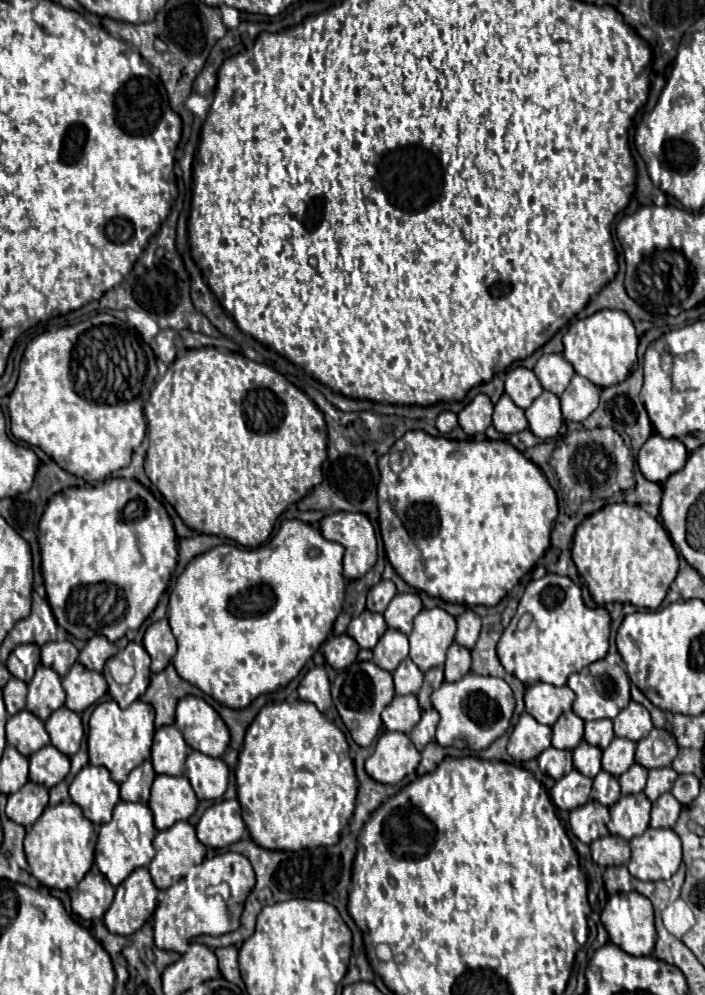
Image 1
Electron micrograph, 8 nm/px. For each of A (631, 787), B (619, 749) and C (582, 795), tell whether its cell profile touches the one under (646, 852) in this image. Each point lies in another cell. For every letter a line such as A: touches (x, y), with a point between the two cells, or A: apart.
A: apart
B: apart
C: apart

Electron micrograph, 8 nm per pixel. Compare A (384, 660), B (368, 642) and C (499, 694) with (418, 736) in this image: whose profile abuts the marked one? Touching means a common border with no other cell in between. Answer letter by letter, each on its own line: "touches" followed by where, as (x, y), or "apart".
A: apart
B: apart
C: touches (437, 723)

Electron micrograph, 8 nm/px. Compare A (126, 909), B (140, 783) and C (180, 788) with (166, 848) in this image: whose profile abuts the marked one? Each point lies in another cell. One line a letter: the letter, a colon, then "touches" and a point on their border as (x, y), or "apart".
A: touches (151, 878)
B: apart
C: touches (172, 824)

